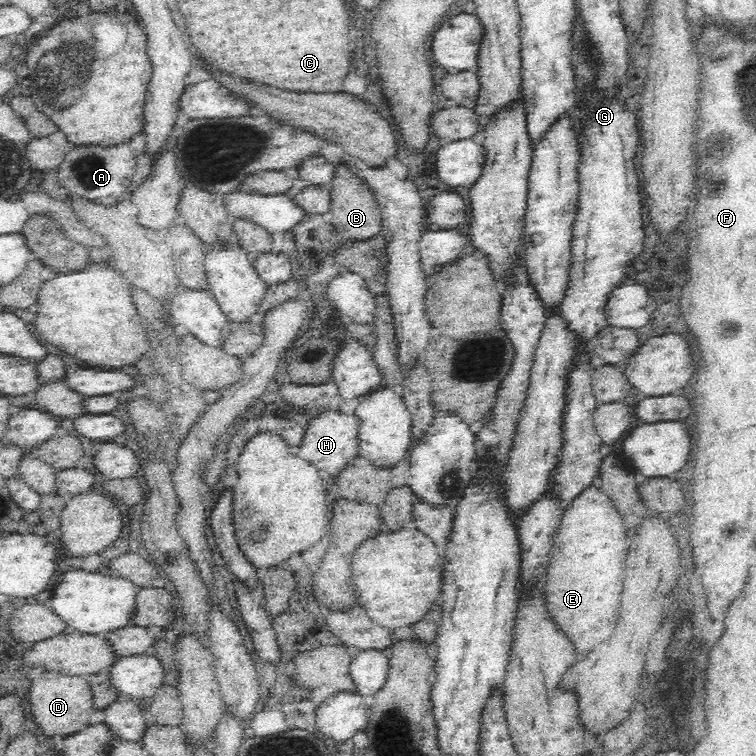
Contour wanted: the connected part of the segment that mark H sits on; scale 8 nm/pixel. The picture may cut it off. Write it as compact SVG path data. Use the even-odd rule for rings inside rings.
M334 410L313 416L310 418L302 444L298 447L295 455L308 460L316 468L325 471L327 477L335 477L358 454L360 423L361 420L353 413L342 413Z

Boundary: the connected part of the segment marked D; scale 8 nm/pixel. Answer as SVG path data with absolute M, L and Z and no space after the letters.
M43 671L32 681L29 688L33 718L40 732L47 737L56 734L67 737L99 720L101 712L114 701L122 699L119 691L110 682L107 672L89 676L70 676L60 672Z

